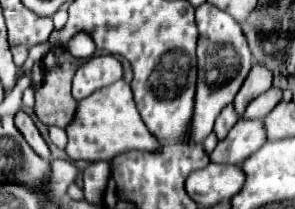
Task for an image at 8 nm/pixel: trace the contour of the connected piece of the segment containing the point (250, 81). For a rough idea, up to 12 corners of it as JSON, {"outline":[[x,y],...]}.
{"outline":[[254,62],[234,98],[242,114],[252,98],[272,88],[272,72]]}

